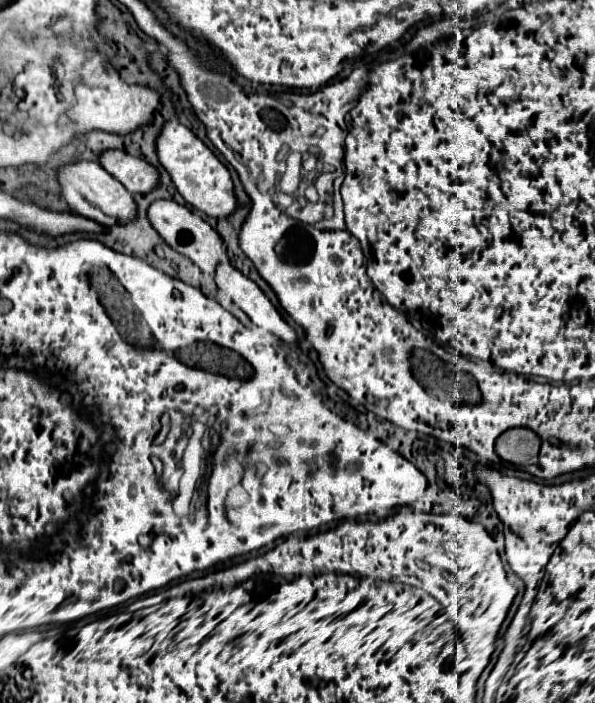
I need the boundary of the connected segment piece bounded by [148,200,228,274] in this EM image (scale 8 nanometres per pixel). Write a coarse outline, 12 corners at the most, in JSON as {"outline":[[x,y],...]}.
{"outline":[[156,200],[156,232],[204,272],[228,260],[220,234],[174,200]]}

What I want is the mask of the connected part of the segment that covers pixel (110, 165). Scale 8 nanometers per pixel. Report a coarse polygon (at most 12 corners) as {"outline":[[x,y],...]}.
{"outline":[[126,152],[100,164],[132,194],[158,188],[160,172]]}

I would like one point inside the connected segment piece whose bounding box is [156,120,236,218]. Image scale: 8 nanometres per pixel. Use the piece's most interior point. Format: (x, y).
(204, 182)

